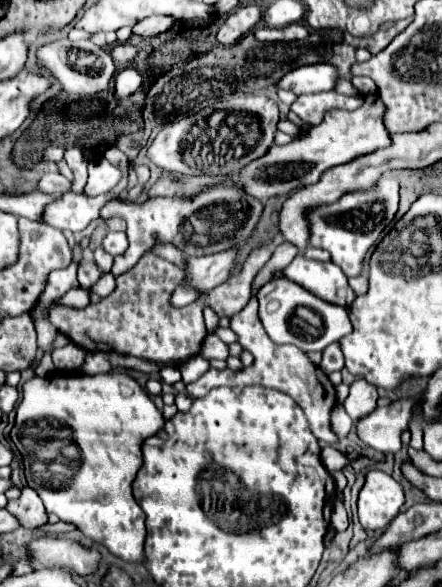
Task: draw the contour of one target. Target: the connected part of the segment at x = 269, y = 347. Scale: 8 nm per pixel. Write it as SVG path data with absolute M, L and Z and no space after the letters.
M254 294L250 298L250 302L238 314L234 314L230 318L230 328L238 336L238 342L244 344L244 348L252 352L252 356L254 356L252 366L242 368L238 372L228 370L228 368L224 368L224 370L210 368L204 376L200 376L196 382L186 386L188 394L192 398L202 398L212 388L218 388L218 386L240 386L240 384L258 384L258 386L264 386L264 388L282 390L282 392L286 392L288 396L292 396L300 404L300 408L304 410L308 422L310 422L310 430L314 432L314 436L324 444L336 444L338 436L336 436L336 432L332 430L332 424L330 424L330 412L336 406L336 390L334 390L332 382L308 358L306 352L302 352L300 348L294 348L294 346L278 346L266 336L260 320L258 320L258 298Z

